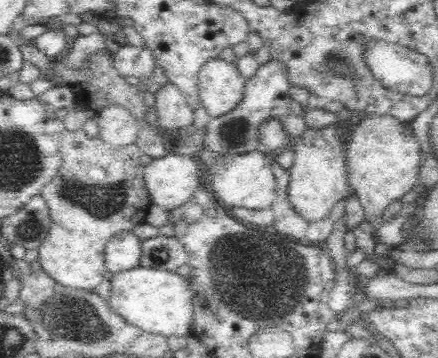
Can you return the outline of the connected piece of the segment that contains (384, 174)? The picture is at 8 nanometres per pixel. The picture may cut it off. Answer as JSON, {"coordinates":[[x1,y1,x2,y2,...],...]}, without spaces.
{"coordinates":[[390,115,365,116,355,125,350,137,349,142,345,143,348,184,364,207,366,220,374,228,379,228,383,223,383,210,404,196,414,185,417,186,421,168,420,144,413,135,411,123,401,123]]}

